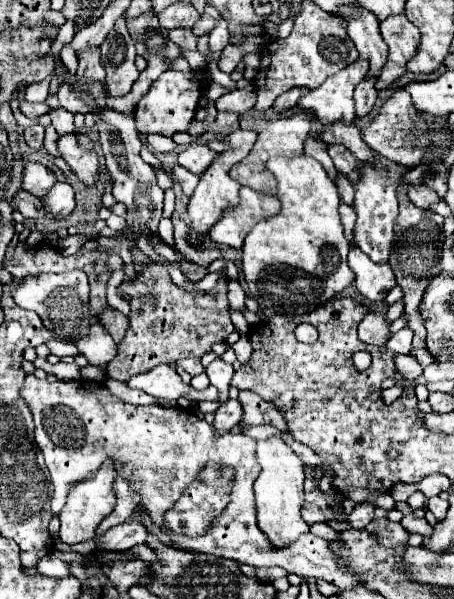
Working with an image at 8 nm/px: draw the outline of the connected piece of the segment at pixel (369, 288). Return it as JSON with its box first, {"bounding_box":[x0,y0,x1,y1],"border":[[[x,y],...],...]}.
{"bounding_box":[348,245,396,301],"border":[[[356,245],[350,247],[348,265],[356,273],[356,289],[370,301],[380,301],[396,285],[396,277],[388,263],[374,263]]]}

